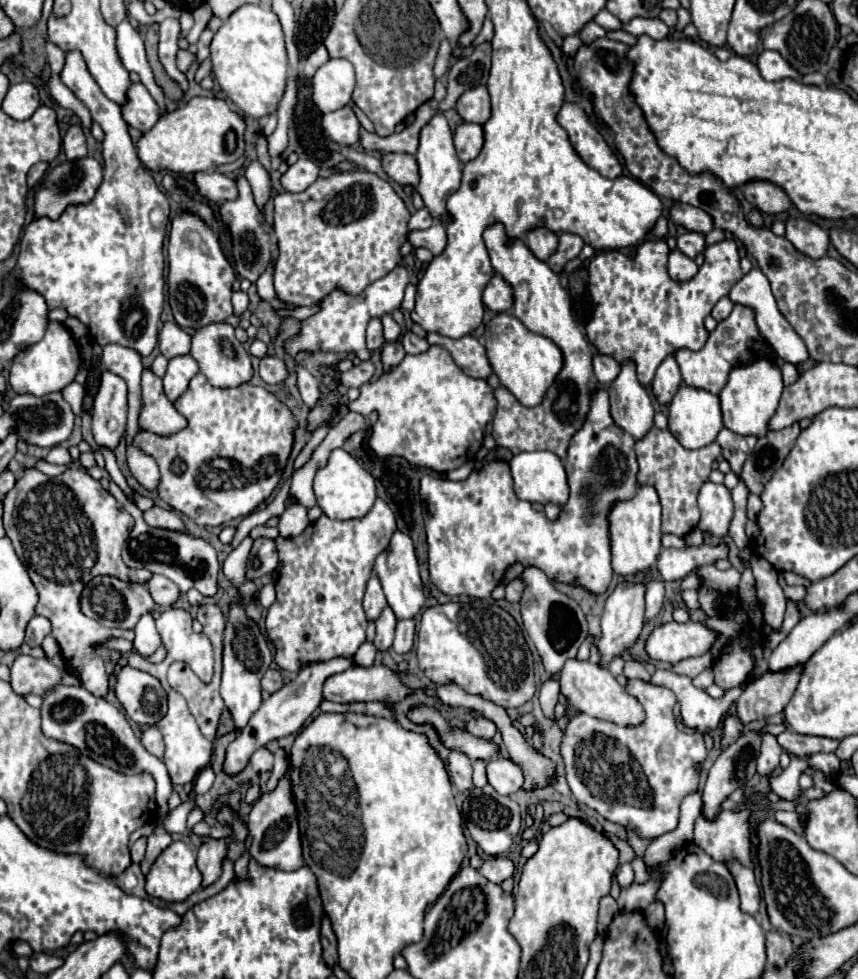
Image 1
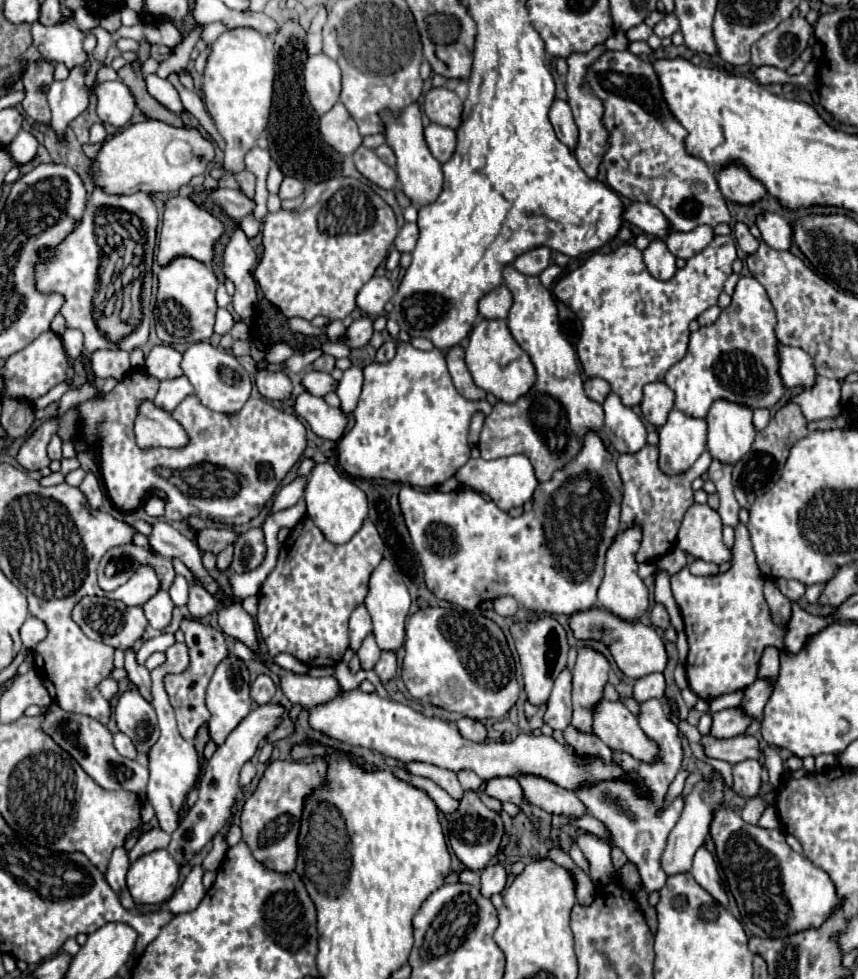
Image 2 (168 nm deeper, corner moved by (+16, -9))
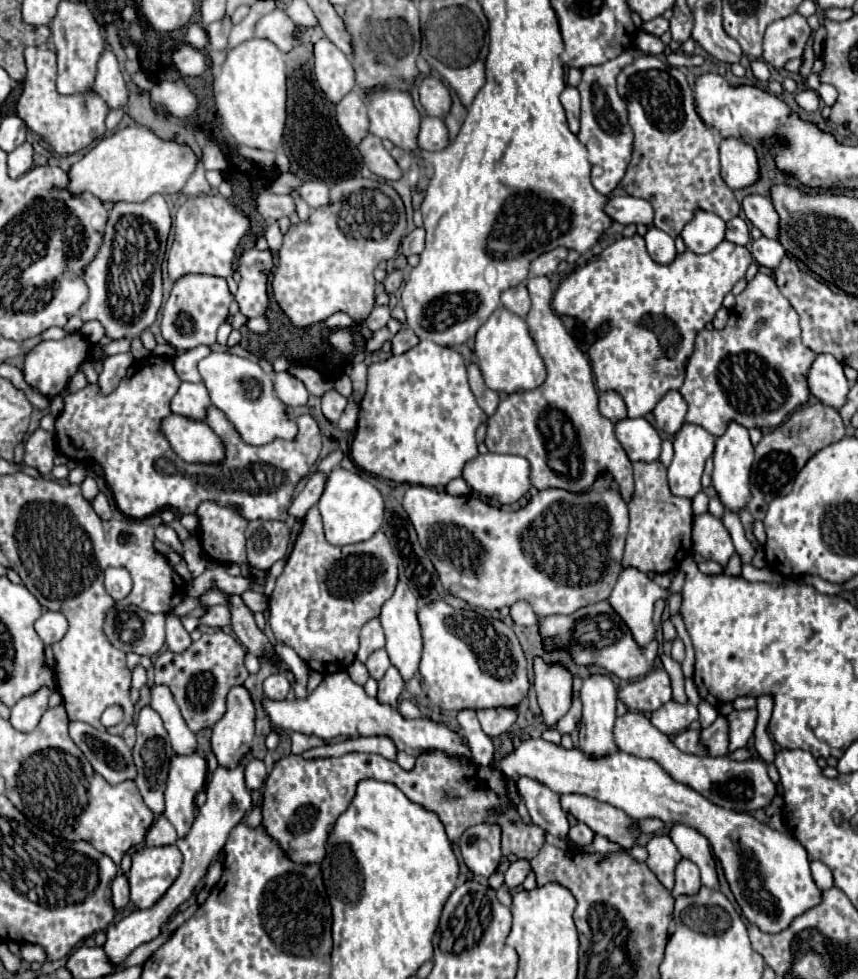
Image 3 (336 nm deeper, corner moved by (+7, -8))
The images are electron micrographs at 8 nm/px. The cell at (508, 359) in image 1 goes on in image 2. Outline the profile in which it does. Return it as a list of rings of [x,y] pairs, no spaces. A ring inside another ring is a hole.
[[[482,318],[470,332],[470,344],[466,348],[466,366],[474,378],[474,384],[486,392],[492,392],[502,402],[516,402],[536,382],[536,370],[530,356],[510,336],[506,320]]]

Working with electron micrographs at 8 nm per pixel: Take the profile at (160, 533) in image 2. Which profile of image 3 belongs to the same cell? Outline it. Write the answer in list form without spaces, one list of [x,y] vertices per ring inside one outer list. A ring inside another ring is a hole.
[[[219,591],[219,593],[229,597],[227,607],[231,611],[231,629],[233,629],[233,633],[247,647],[249,653],[261,657],[261,653],[265,653],[265,649],[271,649],[273,645],[269,643],[265,633],[257,627],[257,623],[253,619],[253,611],[245,605],[241,595],[229,595],[225,591]]]

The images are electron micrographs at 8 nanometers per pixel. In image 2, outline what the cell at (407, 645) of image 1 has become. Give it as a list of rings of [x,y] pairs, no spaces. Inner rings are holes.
[[[382,652],[374,672],[378,674],[380,682],[386,684],[388,680],[392,680],[396,676],[396,654],[394,652]]]

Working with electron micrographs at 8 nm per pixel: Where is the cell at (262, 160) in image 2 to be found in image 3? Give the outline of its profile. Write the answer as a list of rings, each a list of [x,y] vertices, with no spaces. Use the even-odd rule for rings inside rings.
[[[273,221],[267,225],[267,231],[265,231],[265,237],[267,237],[267,243],[269,243],[269,249],[277,251],[281,247],[281,229],[279,229],[279,223]]]

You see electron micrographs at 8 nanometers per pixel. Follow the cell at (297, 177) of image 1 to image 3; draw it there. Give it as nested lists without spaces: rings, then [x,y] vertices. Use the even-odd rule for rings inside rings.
[[[303,181],[299,187],[299,195],[309,207],[321,207],[329,203],[329,187],[321,181]]]

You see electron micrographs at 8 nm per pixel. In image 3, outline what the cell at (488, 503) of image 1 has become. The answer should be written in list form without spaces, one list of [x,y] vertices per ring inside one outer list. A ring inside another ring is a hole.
[[[609,473],[599,475],[593,485],[581,493],[557,487],[543,489],[527,507],[511,513],[491,507],[473,495],[453,497],[445,491],[423,485],[411,485],[407,489],[403,507],[419,535],[421,547],[435,565],[443,587],[473,607],[497,611],[523,599],[531,603],[537,617],[571,615],[581,607],[605,601],[621,573],[629,515],[627,503],[619,493],[619,485]]]

